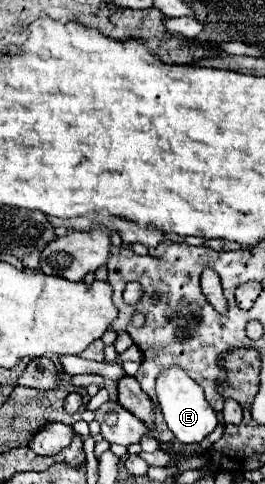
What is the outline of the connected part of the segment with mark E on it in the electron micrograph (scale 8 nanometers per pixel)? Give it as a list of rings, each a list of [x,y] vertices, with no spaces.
[[[178,365],[168,367],[156,377],[156,397],[158,397],[158,405],[160,405],[160,411],[164,415],[168,429],[174,433],[174,437],[180,443],[184,445],[200,443],[208,433],[216,429],[216,423],[218,423],[216,413],[208,405],[202,387],[196,385],[194,379],[190,379],[182,367]]]

